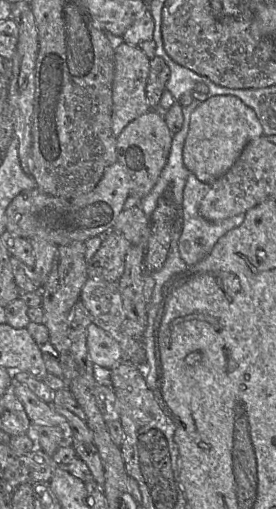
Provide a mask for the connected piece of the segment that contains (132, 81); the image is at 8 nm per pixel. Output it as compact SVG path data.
M123 42L114 49L111 128L115 137L118 137L129 122L150 110L146 98L149 70L150 59L138 46Z

